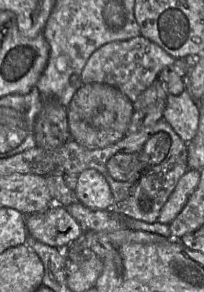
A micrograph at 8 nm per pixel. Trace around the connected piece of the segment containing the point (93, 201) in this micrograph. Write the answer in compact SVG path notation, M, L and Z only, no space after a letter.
M86 169L77 175L74 189L78 202L91 209L111 210L113 195L105 177L95 169Z

